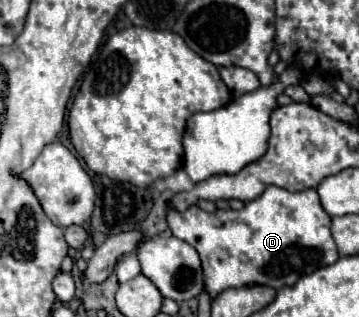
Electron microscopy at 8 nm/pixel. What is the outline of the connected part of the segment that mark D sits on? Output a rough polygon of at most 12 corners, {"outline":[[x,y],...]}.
{"outline":[[314,188],[168,210],[204,290],[296,284],[338,256]]}

